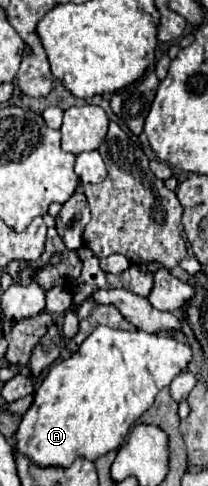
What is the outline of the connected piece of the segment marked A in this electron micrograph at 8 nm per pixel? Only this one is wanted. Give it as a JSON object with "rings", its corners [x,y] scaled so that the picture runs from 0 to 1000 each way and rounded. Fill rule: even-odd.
{"rings":[[[462,673],[462,677],[442,681],[442,689],[385,710],[385,718],[375,718],[346,735],[327,735],[327,739],[308,739],[308,743],[250,751],[250,759],[231,763],[221,780],[212,780],[202,792],[173,800],[163,829],[154,829],[154,837],[125,846],[125,854],[106,858],[106,870],[96,870],[87,891],[77,891],[77,907],[87,907],[77,920],[87,920],[87,928],[115,932],[115,936],[135,936],[173,957],[202,957],[202,961],[212,961],[212,957],[327,961],[327,957],[346,957],[346,949],[356,949],[365,940],[413,940],[413,944],[433,944],[433,949],[462,949],[471,940],[510,936],[510,932],[538,928],[538,924],[567,924],[567,920],[596,912],[596,903],[606,903],[606,895],[625,891],[635,874],[673,862],[673,854],[683,854],[692,846],[712,846],[712,842],[731,837],[740,817],[760,813],[760,805],[788,800],[788,796],[808,796],[837,776],[856,776],[885,759],[904,759],[913,743],[923,743],[923,714],[913,714],[904,706],[846,698],[846,693],[817,689],[817,685],[692,685],[692,681],[587,681],[587,677],[538,677],[538,673]]]}

